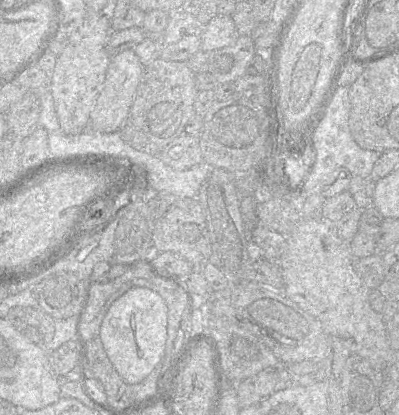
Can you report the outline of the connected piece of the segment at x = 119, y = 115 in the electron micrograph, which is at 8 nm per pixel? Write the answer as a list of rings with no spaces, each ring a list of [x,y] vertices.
[[[132,49],[124,50],[111,57],[102,89],[90,113],[89,129],[104,133],[119,131],[132,106],[143,67]]]

